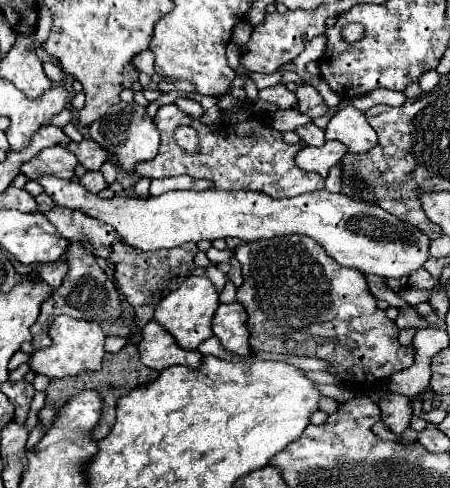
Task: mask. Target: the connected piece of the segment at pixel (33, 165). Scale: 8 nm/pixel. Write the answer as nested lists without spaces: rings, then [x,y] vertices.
[[[56,145],[56,147],[44,149],[36,159],[30,159],[20,169],[30,179],[38,179],[44,173],[60,175],[62,179],[72,179],[76,165],[78,165],[78,157],[70,153],[66,147]]]

